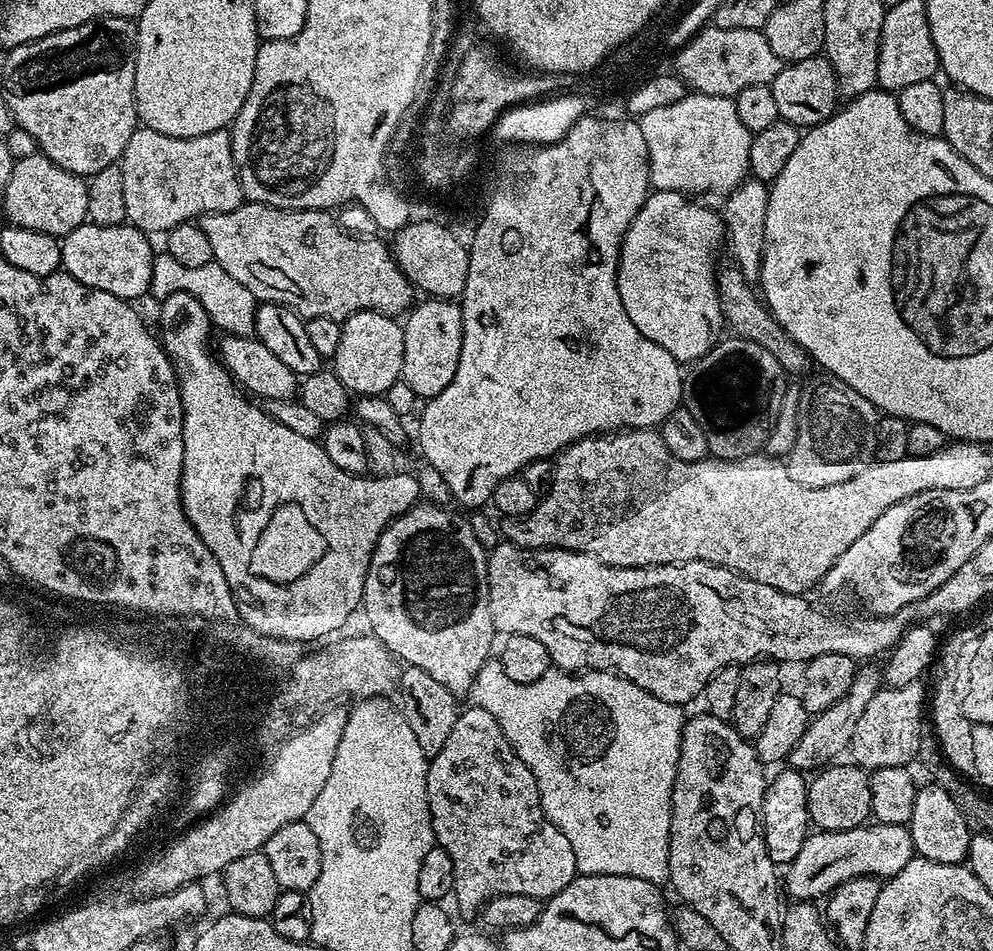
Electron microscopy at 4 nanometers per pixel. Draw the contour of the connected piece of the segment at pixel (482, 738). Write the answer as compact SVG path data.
M479 706L471 707L465 712L463 709L457 715L454 730L450 730L450 738L446 738L442 750L438 750L438 754L429 759L428 773L426 774L426 794L429 796L430 818L433 822L435 843L442 850L446 850L446 854L450 854L450 862L454 862L454 882L451 895L456 896L456 904L464 916L472 916L475 912L477 915L489 900L502 895L526 894L535 900L547 901L549 896L558 894L558 890L570 886L570 882L578 875L574 862L574 846L570 846L566 834L562 834L562 830L558 830L558 826L554 826L550 822L550 818L546 818L538 794L538 782L534 782L534 774L530 774L526 762L522 762L522 758L518 758L518 754L510 746L510 742L506 742L502 726L498 726L498 722L494 722L494 714L490 714L490 710Z

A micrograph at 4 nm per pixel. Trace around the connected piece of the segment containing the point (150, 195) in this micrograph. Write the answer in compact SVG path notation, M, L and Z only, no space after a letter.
M140 126L130 142L126 142L126 150L120 156L118 165L122 174L127 223L145 234L167 233L169 228L195 221L207 213L234 210L246 200L243 190L240 189L240 176L236 172L236 163L232 157L232 138L224 130L194 138L174 138L158 134L158 130Z

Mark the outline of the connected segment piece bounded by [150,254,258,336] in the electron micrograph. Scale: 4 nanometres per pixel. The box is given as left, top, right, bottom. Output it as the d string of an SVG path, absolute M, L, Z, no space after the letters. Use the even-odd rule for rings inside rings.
M166 254L157 255L152 261L150 292L153 297L156 295L157 301L165 300L167 296L175 292L190 294L204 307L209 321L215 327L217 324L221 328L221 333L246 336L255 329L258 307L256 296L250 294L250 290L246 290L246 286L242 286L242 282L238 282L238 278L230 278L230 274L226 274L226 270L222 270L222 266L218 266L214 262L206 266L191 268L174 262L174 258L170 258Z

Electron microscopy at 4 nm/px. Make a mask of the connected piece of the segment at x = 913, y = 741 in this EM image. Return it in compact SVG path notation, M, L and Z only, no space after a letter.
M914 680L897 688L884 686L870 698L858 726L854 726L854 738L850 749L851 763L865 770L875 770L886 766L903 768L911 765L911 760L921 751L920 723L926 720L926 692L923 683Z

